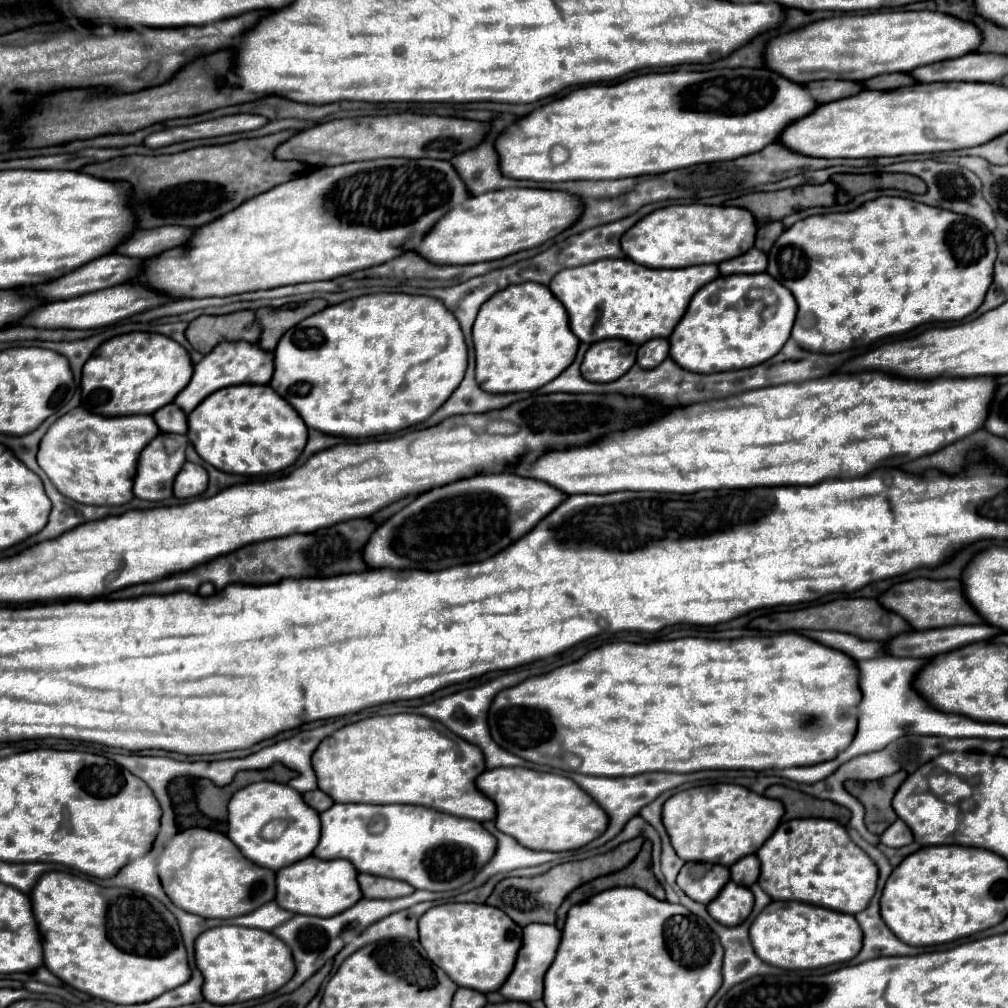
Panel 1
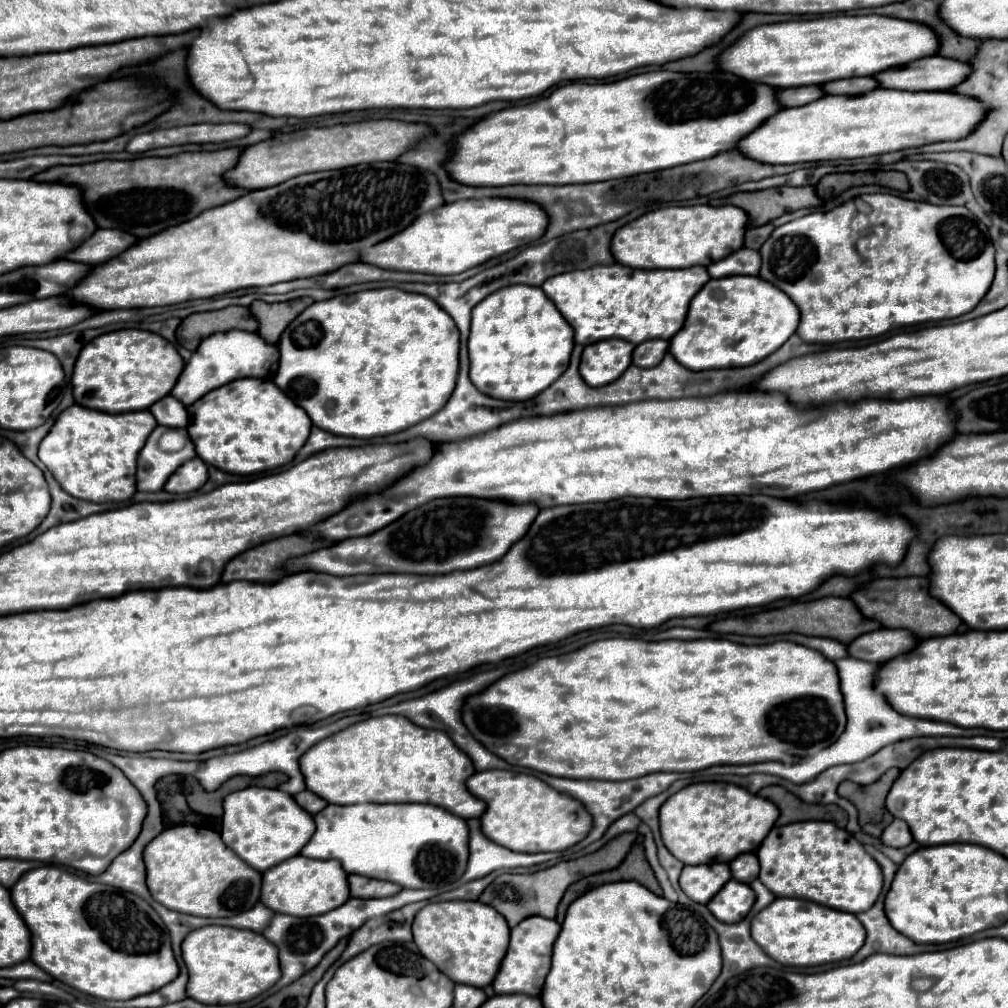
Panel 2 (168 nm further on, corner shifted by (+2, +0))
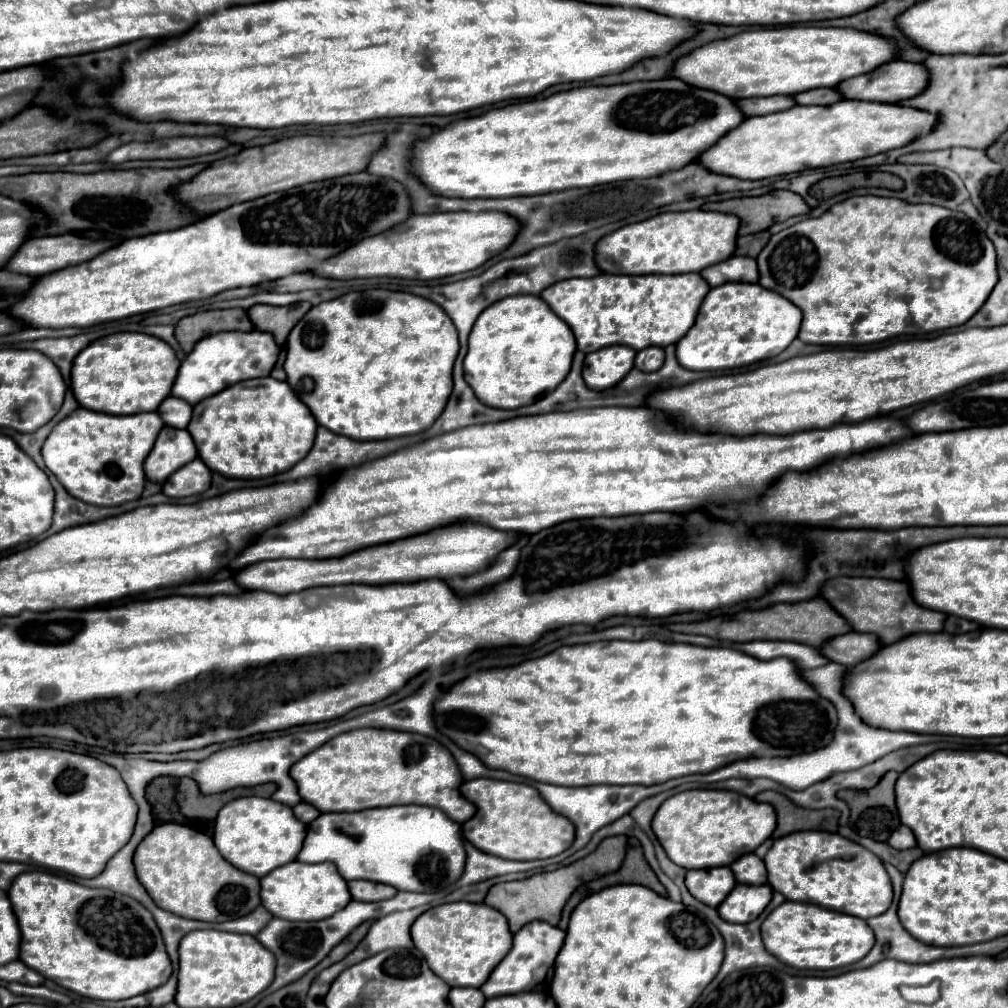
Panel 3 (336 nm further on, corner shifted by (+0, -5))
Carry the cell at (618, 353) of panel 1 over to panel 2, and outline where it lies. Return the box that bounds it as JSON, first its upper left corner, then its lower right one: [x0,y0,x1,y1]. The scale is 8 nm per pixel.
[579,339,635,387]

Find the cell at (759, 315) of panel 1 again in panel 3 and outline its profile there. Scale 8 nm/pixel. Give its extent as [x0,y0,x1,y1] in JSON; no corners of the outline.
[677,282,801,370]

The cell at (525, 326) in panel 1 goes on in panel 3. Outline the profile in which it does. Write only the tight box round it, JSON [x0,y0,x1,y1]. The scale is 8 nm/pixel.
[463,296,575,408]

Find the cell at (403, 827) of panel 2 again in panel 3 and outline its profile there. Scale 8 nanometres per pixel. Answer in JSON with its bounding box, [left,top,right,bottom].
[297,806,465,892]

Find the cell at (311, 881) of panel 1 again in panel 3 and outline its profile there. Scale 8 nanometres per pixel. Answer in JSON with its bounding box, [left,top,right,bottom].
[261,860,351,920]

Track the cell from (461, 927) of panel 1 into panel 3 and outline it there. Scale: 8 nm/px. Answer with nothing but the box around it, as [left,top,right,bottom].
[411,902,513,988]

